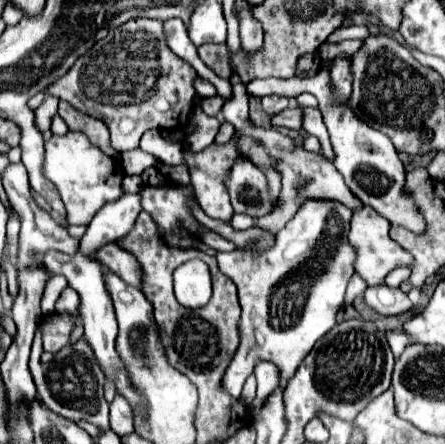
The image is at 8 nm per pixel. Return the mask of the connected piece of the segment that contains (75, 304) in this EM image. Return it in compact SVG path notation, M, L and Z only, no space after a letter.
M65 288L55 304L55 312L71 312L77 314L79 308L79 296L77 292L73 292L73 288Z

